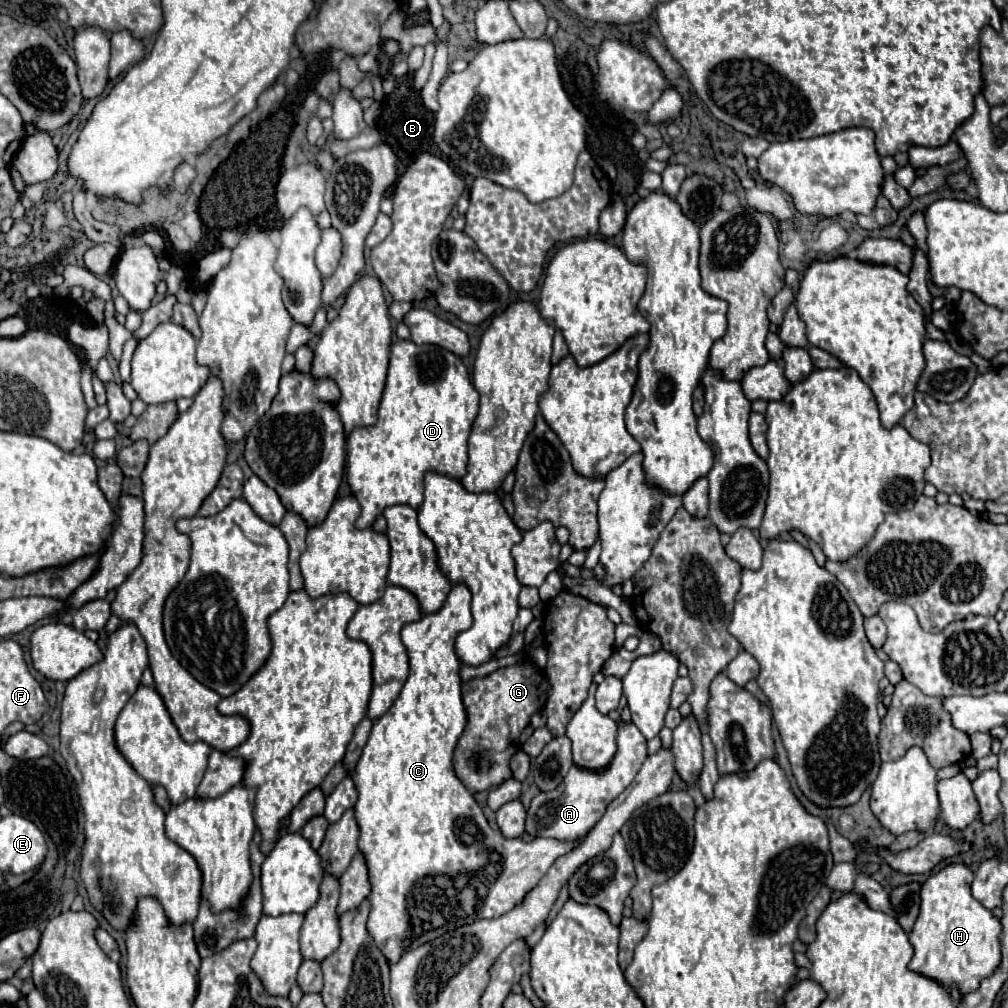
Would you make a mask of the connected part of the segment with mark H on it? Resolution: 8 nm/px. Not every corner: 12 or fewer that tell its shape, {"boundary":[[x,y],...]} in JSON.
{"boundary":[[973,871],[923,885],[911,971],[961,995],[1001,965],[1001,923]]}

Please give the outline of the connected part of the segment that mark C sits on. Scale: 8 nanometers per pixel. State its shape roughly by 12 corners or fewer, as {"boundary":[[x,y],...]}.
{"boundary":[[471,593],[403,627],[351,777],[389,965],[581,843],[501,837],[455,777]]}

